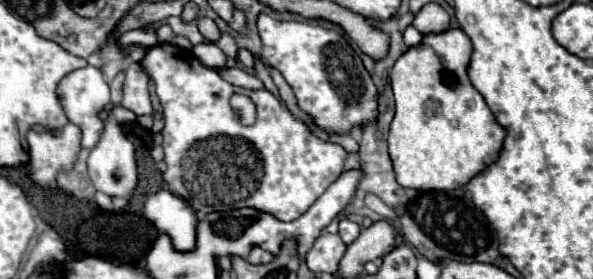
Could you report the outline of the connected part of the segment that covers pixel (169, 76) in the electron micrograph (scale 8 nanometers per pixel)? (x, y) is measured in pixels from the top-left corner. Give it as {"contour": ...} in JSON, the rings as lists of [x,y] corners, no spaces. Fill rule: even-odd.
{"contour":[[[157,44],[147,50],[141,60],[143,72],[155,82],[155,92],[163,104],[163,150],[167,170],[163,174],[169,190],[183,198],[195,212],[211,212],[219,204],[221,210],[235,210],[243,206],[253,206],[259,210],[273,212],[275,218],[291,222],[299,218],[343,172],[343,162],[347,152],[333,142],[323,142],[301,122],[295,120],[287,108],[267,90],[243,90],[221,78],[219,70],[207,68],[191,52],[181,50],[173,44]],[[233,94],[249,96],[257,106],[257,122],[253,126],[243,126],[235,118],[229,98]]]}

